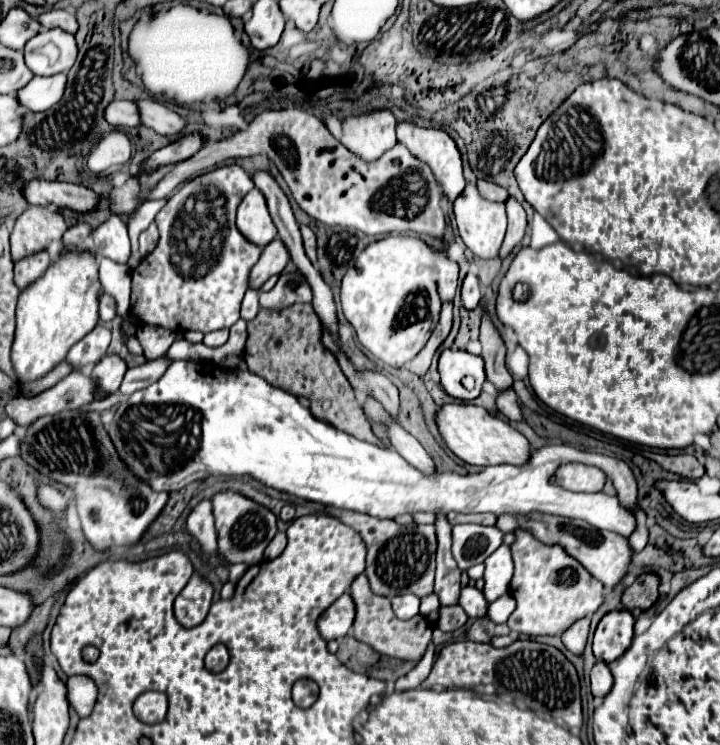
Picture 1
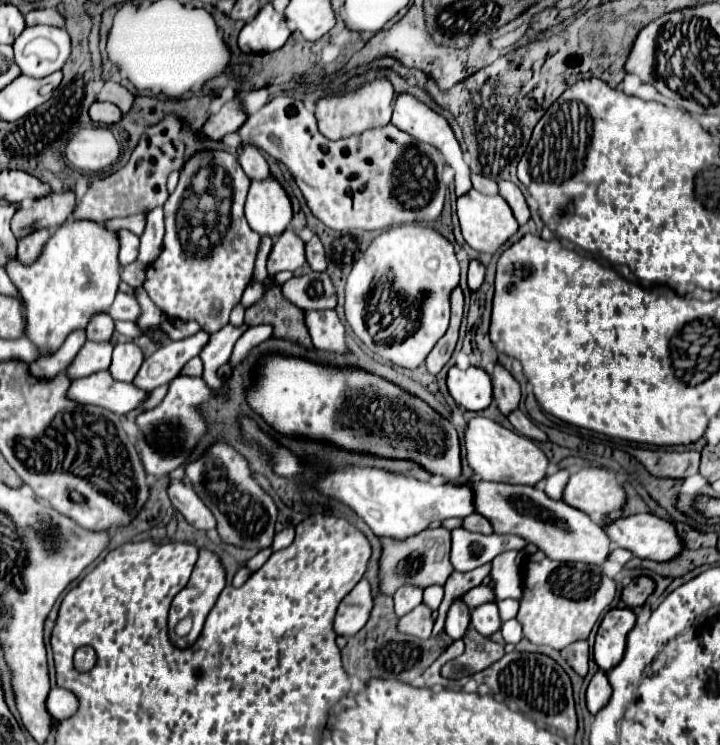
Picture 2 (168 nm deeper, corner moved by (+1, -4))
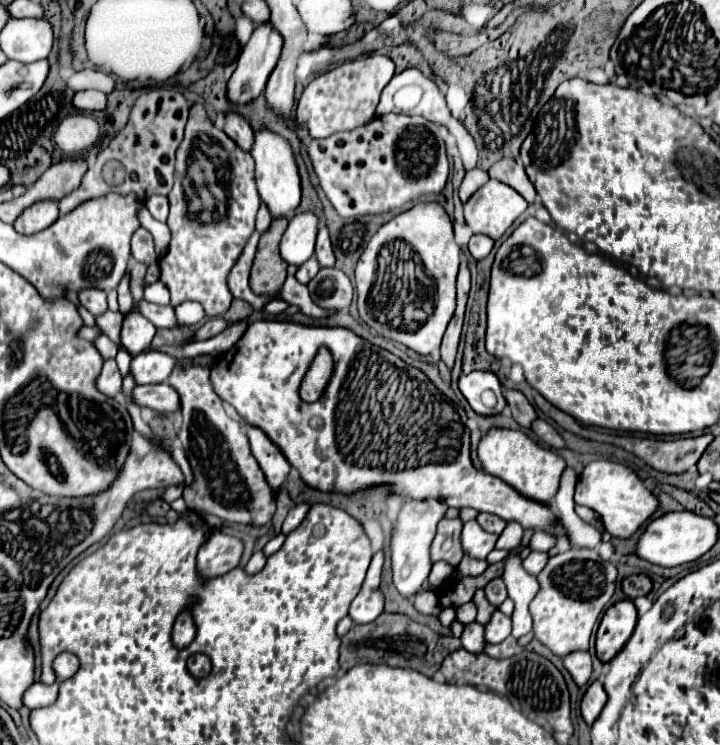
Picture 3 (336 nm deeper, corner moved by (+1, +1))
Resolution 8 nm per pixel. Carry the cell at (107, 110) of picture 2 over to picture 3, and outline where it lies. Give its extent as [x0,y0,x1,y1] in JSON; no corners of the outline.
[73,89,107,111]

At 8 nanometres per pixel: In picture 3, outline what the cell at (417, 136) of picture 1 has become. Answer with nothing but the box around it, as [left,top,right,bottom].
[377,67,477,169]

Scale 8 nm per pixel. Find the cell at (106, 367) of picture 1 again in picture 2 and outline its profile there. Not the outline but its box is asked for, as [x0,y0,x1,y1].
[107,342,143,382]

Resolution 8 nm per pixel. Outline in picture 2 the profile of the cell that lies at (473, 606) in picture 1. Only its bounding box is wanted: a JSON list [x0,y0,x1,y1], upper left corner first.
[471,602,501,636]

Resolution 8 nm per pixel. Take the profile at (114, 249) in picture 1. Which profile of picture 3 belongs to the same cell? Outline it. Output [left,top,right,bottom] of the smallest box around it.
[131,227,157,265]

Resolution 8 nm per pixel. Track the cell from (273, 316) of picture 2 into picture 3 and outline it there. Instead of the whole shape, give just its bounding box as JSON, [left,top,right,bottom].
[251,217,289,295]

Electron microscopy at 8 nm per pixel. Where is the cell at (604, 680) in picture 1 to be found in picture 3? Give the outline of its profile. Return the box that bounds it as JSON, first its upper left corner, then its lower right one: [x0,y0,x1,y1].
[581,681,607,727]

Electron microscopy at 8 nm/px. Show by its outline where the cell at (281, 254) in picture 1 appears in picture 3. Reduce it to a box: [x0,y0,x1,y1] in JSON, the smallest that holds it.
[281,213,317,265]

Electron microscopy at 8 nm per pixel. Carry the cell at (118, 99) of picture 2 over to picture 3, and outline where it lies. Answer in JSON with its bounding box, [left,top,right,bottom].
[67,69,115,93]

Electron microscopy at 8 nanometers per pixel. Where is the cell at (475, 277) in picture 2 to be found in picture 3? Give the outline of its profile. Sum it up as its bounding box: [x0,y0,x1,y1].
[469,235,493,259]

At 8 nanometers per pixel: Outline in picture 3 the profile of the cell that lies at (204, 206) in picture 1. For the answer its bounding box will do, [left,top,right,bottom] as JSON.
[159,103,261,317]

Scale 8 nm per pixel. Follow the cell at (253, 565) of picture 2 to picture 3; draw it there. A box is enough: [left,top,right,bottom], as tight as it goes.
[262,533,286,557]

